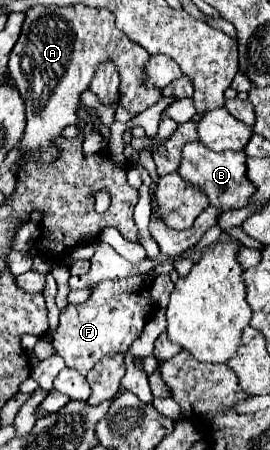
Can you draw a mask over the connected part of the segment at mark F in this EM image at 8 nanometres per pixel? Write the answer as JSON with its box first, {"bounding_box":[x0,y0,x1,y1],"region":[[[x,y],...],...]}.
{"bounding_box":[53,277,153,375],"region":[[[141,277],[105,279],[91,289],[91,297],[85,303],[67,305],[59,315],[59,327],[53,337],[55,351],[65,359],[65,367],[87,375],[89,369],[107,353],[125,353],[131,343],[141,335],[149,315],[153,313],[153,301],[147,283]]]}

